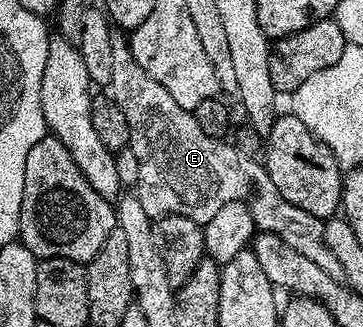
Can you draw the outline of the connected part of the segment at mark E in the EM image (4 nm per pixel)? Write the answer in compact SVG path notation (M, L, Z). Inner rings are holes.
M115 33L111 37L111 81L107 85L108 94L123 109L123 117L127 117L129 126L129 147L134 151L139 161L139 179L135 186L135 194L139 205L143 205L143 210L147 212L152 220L162 219L164 215L178 215L187 217L196 223L205 224L223 209L223 205L232 203L246 203L251 209L253 226L258 232L266 231L291 245L295 253L303 253L303 257L308 257L310 261L315 261L323 273L331 277L341 279L343 272L335 253L327 249L325 244L325 223L315 218L307 209L299 209L299 205L291 205L287 197L275 189L275 181L265 172L264 166L253 159L248 159L245 155L240 155L229 141L222 141L215 137L207 137L203 129L199 129L199 121L195 121L192 111L183 109L159 81L151 78L146 71L135 61L129 51L129 44L126 36Z

